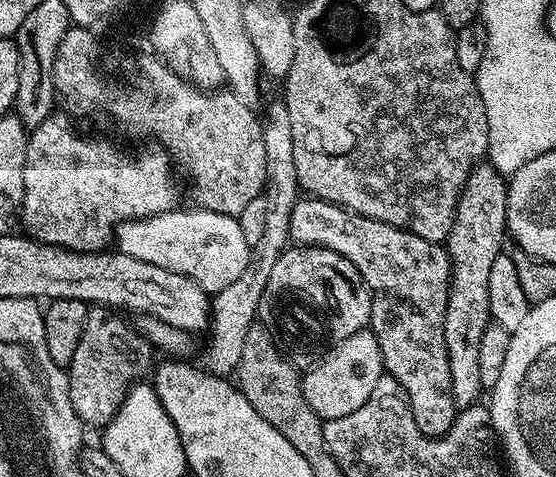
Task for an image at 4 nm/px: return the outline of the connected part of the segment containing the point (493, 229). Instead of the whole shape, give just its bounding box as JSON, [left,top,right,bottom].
[444,161,508,409]

